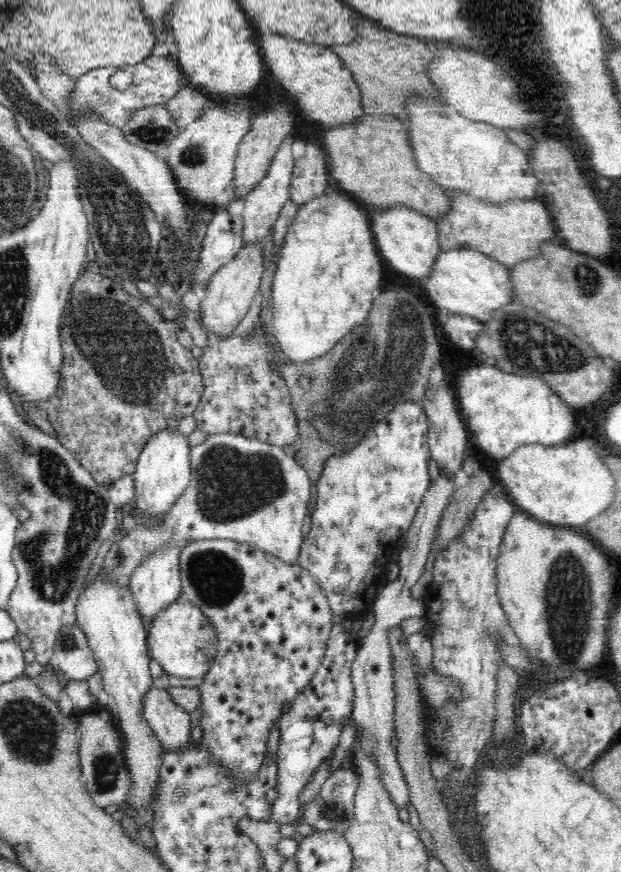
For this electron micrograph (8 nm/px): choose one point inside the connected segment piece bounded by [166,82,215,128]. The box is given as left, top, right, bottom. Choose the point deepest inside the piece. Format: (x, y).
(190, 101)

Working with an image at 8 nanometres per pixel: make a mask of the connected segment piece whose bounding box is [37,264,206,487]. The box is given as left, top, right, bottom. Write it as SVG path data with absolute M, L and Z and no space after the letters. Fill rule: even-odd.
M84 264L83 270L77 276L75 283L72 285L70 289L69 297L63 306L63 313L61 314L60 319L60 340L61 340L61 367L58 372L58 384L55 385L54 394L46 400L39 400L37 402L37 408L43 412L45 417L48 419L48 422L51 422L52 428L54 428L54 432L56 432L56 438L74 455L74 458L92 475L92 478L99 484L104 487L109 487L115 480L122 478L122 476L126 476L126 474L133 474L135 471L139 454L141 450L144 448L145 442L159 430L163 428L174 427L174 424L178 422L183 416L193 414L193 412L198 408L198 404L202 398L202 394L206 390L206 383L204 383L204 377L202 377L202 371L199 367L199 359L197 359L191 349L184 347L182 343L179 342L178 332L174 330L174 323L172 321L167 321L164 319L161 311L157 308L154 308L151 304L148 304L145 300L142 300L140 297L135 297L130 295L129 292L126 292L126 289L121 286L121 284L116 284L104 277L102 274L96 272L90 272L90 270L85 269L86 264Z

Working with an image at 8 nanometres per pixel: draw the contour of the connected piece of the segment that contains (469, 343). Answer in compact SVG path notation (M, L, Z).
M454 314L442 326L444 326L446 334L450 336L450 340L465 352L477 347L477 339L486 330L486 323L481 323L472 317Z

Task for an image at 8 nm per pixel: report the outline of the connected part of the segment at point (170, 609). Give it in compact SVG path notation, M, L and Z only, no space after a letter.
M181 595L174 603L162 608L162 611L150 620L147 643L149 654L168 675L180 679L202 679L213 668L218 656L218 629L202 608Z

